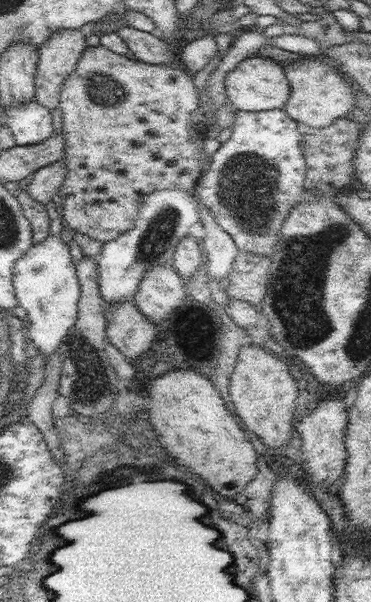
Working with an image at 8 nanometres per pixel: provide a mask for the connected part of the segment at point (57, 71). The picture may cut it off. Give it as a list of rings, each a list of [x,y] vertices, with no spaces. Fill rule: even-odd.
[[[60,29],[49,37],[44,45],[39,47],[39,60],[35,73],[34,99],[45,105],[50,111],[58,107],[61,89],[66,78],[78,68],[78,60],[87,48],[86,35],[78,29]]]

